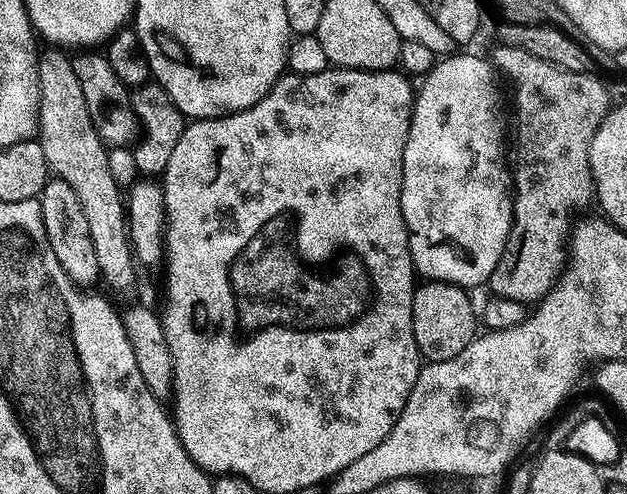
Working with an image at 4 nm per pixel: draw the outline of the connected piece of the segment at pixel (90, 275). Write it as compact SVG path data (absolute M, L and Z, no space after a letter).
M51 177L43 187L43 194L38 198L41 213L45 221L45 233L49 237L49 245L53 245L53 254L61 261L61 269L80 289L91 289L100 282L97 253L93 253L93 237L89 237L89 224L85 222L85 213L81 209L81 201L77 201L77 193L65 185L65 181Z

